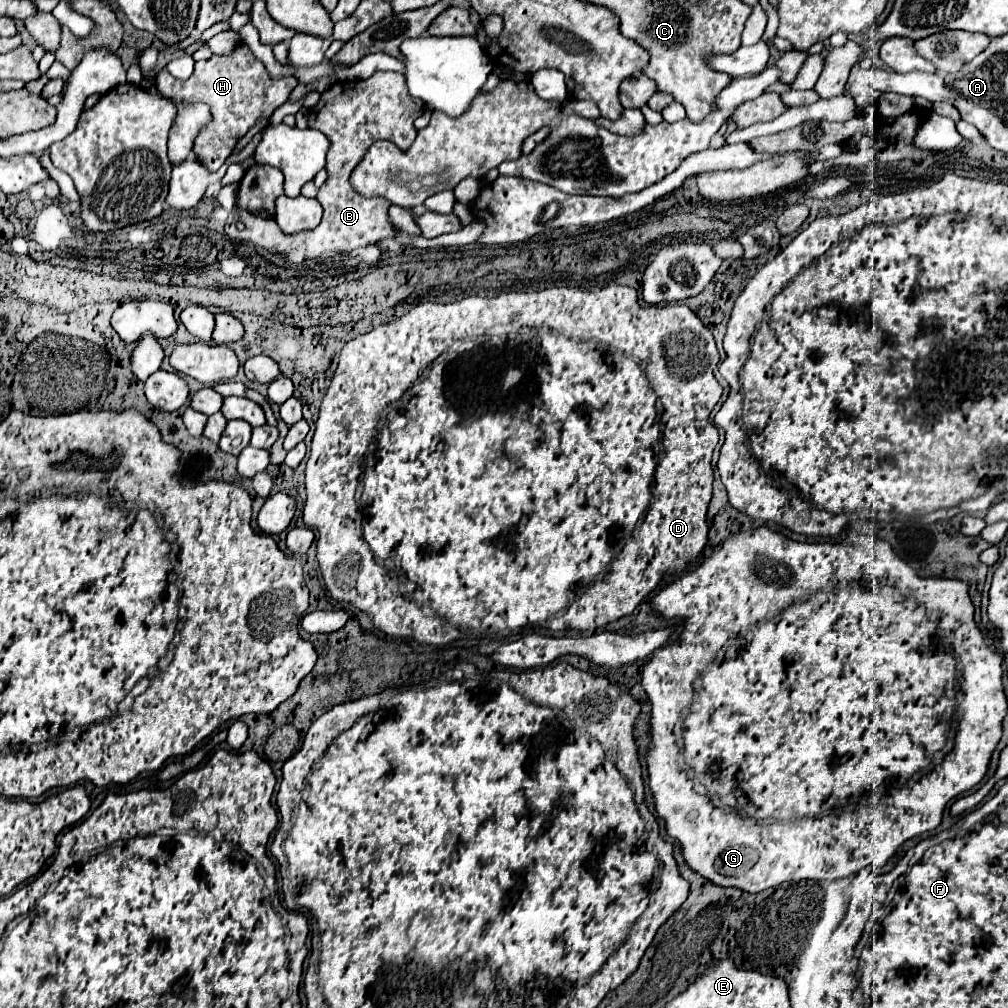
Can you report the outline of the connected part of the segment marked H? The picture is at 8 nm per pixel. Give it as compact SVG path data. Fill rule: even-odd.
M241 46L229 56L213 56L209 60L195 62L195 72L187 80L173 78L167 70L161 70L155 78L155 86L175 104L203 102L211 108L213 124L207 126L207 130L201 130L201 134L195 138L193 152L207 170L217 172L229 158L237 140L245 136L261 118L269 118L281 104L287 102L287 96L297 86L297 80L293 76L283 80L269 78L263 62L259 62L247 46Z

